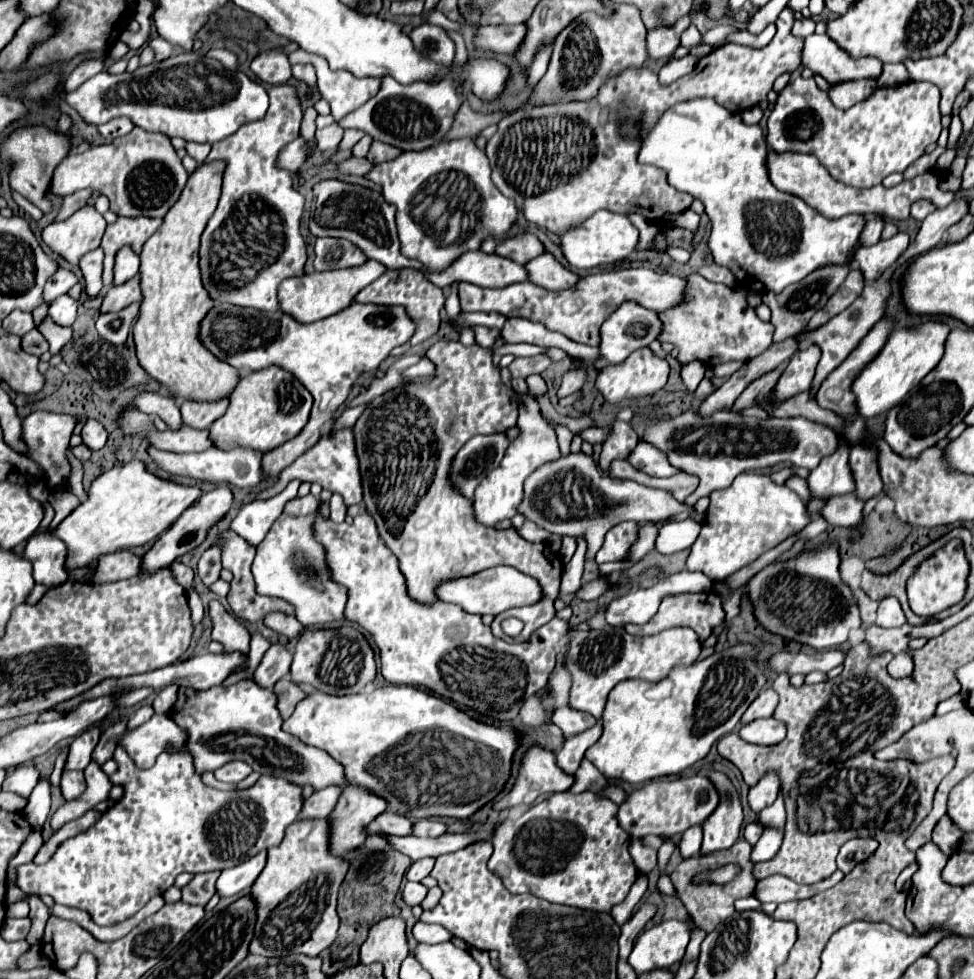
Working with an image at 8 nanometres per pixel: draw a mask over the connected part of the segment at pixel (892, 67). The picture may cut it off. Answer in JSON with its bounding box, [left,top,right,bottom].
[877,63,909,88]

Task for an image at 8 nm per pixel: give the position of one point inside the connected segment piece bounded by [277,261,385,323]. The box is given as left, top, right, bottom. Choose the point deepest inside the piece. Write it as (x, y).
(308, 298)

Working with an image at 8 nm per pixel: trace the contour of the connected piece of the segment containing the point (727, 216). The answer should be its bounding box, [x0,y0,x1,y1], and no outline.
[619,97,865,293]

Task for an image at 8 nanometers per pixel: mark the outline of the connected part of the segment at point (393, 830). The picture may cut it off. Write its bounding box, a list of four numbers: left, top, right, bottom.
[375,813,413,835]

